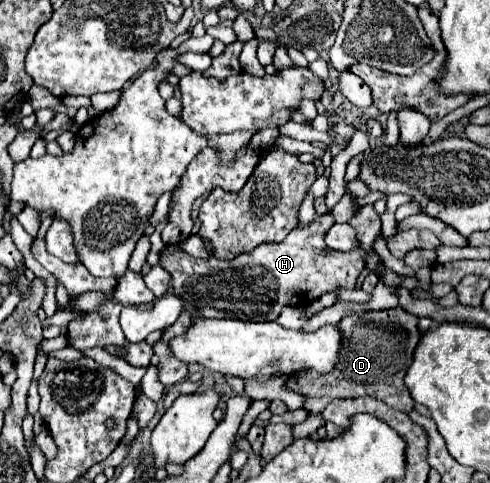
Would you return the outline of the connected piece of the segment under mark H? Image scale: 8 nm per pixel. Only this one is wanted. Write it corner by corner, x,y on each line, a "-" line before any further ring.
371,204
362,206
352,217
351,226
356,230
359,239
359,248
355,252
335,252
327,248
323,242
325,232
331,228
331,216
329,212
323,216
317,216
309,226
305,228
295,228
291,234
279,242
279,244
259,244
253,252
249,254
239,254
233,260
219,260
219,258
193,258
189,254
183,254
179,246
165,246
159,254
161,266
171,274
173,278
173,288
175,294
187,300
189,308
197,308
201,316
207,318
209,310
219,310
225,312
231,318
237,320
277,320
281,314
283,306
297,306
297,304
311,304
313,300
321,298
325,292
331,292
339,286
343,288
353,288
357,276
363,272
363,250
371,250
373,238
381,230
381,218
375,212

